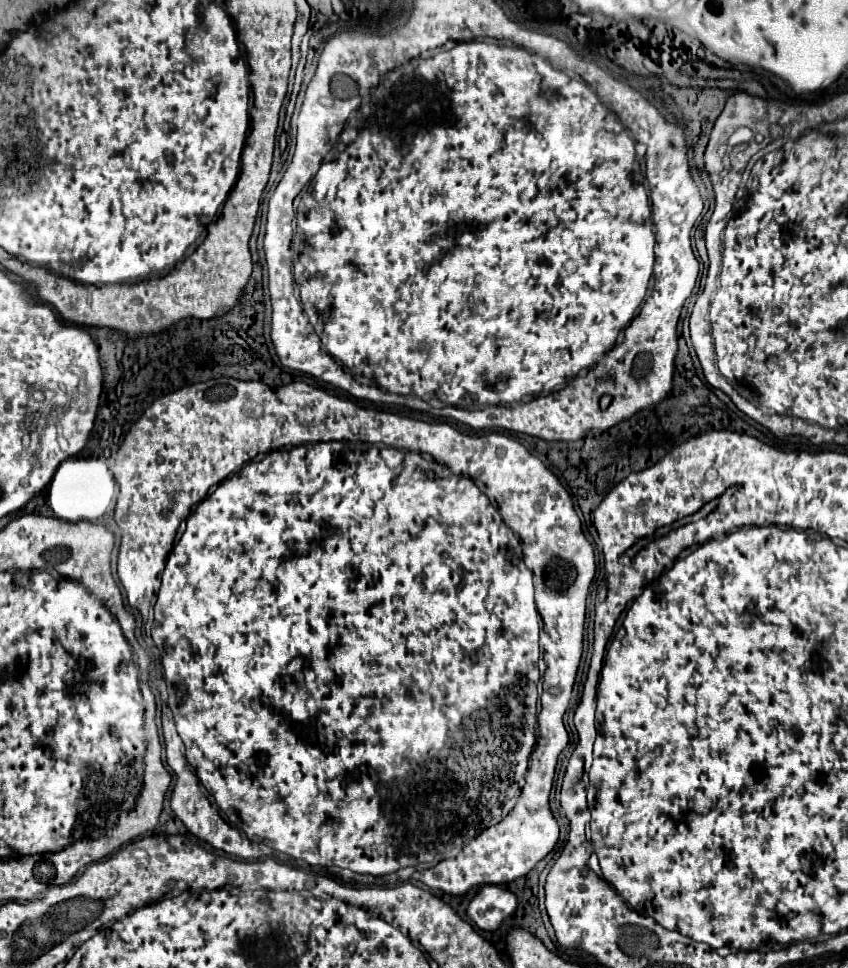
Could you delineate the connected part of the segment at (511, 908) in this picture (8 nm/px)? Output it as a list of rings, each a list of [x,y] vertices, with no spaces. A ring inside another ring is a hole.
[[[481,886],[467,906],[467,916],[481,930],[497,930],[517,908],[517,898],[501,886]]]

